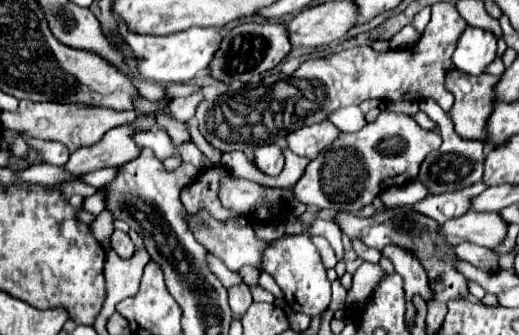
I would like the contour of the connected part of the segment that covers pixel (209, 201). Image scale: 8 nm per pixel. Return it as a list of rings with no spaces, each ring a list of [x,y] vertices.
[[[210,167],[198,173],[198,177],[186,185],[180,193],[180,199],[186,207],[188,215],[196,215],[200,211],[208,211],[216,221],[226,223],[230,219],[240,217],[236,211],[226,209],[218,199],[220,183],[230,177],[230,173],[224,167]]]

